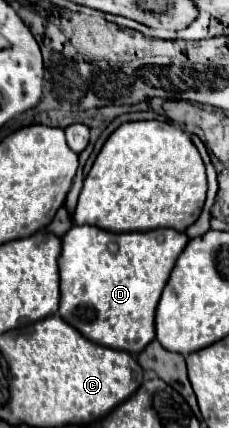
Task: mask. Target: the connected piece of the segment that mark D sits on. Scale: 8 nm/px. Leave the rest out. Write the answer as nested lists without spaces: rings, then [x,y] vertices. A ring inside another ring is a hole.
[[[73,226],[61,242],[59,316],[101,346],[141,352],[155,338],[155,308],[177,256],[189,242],[187,234],[173,228],[117,234],[97,226]]]

